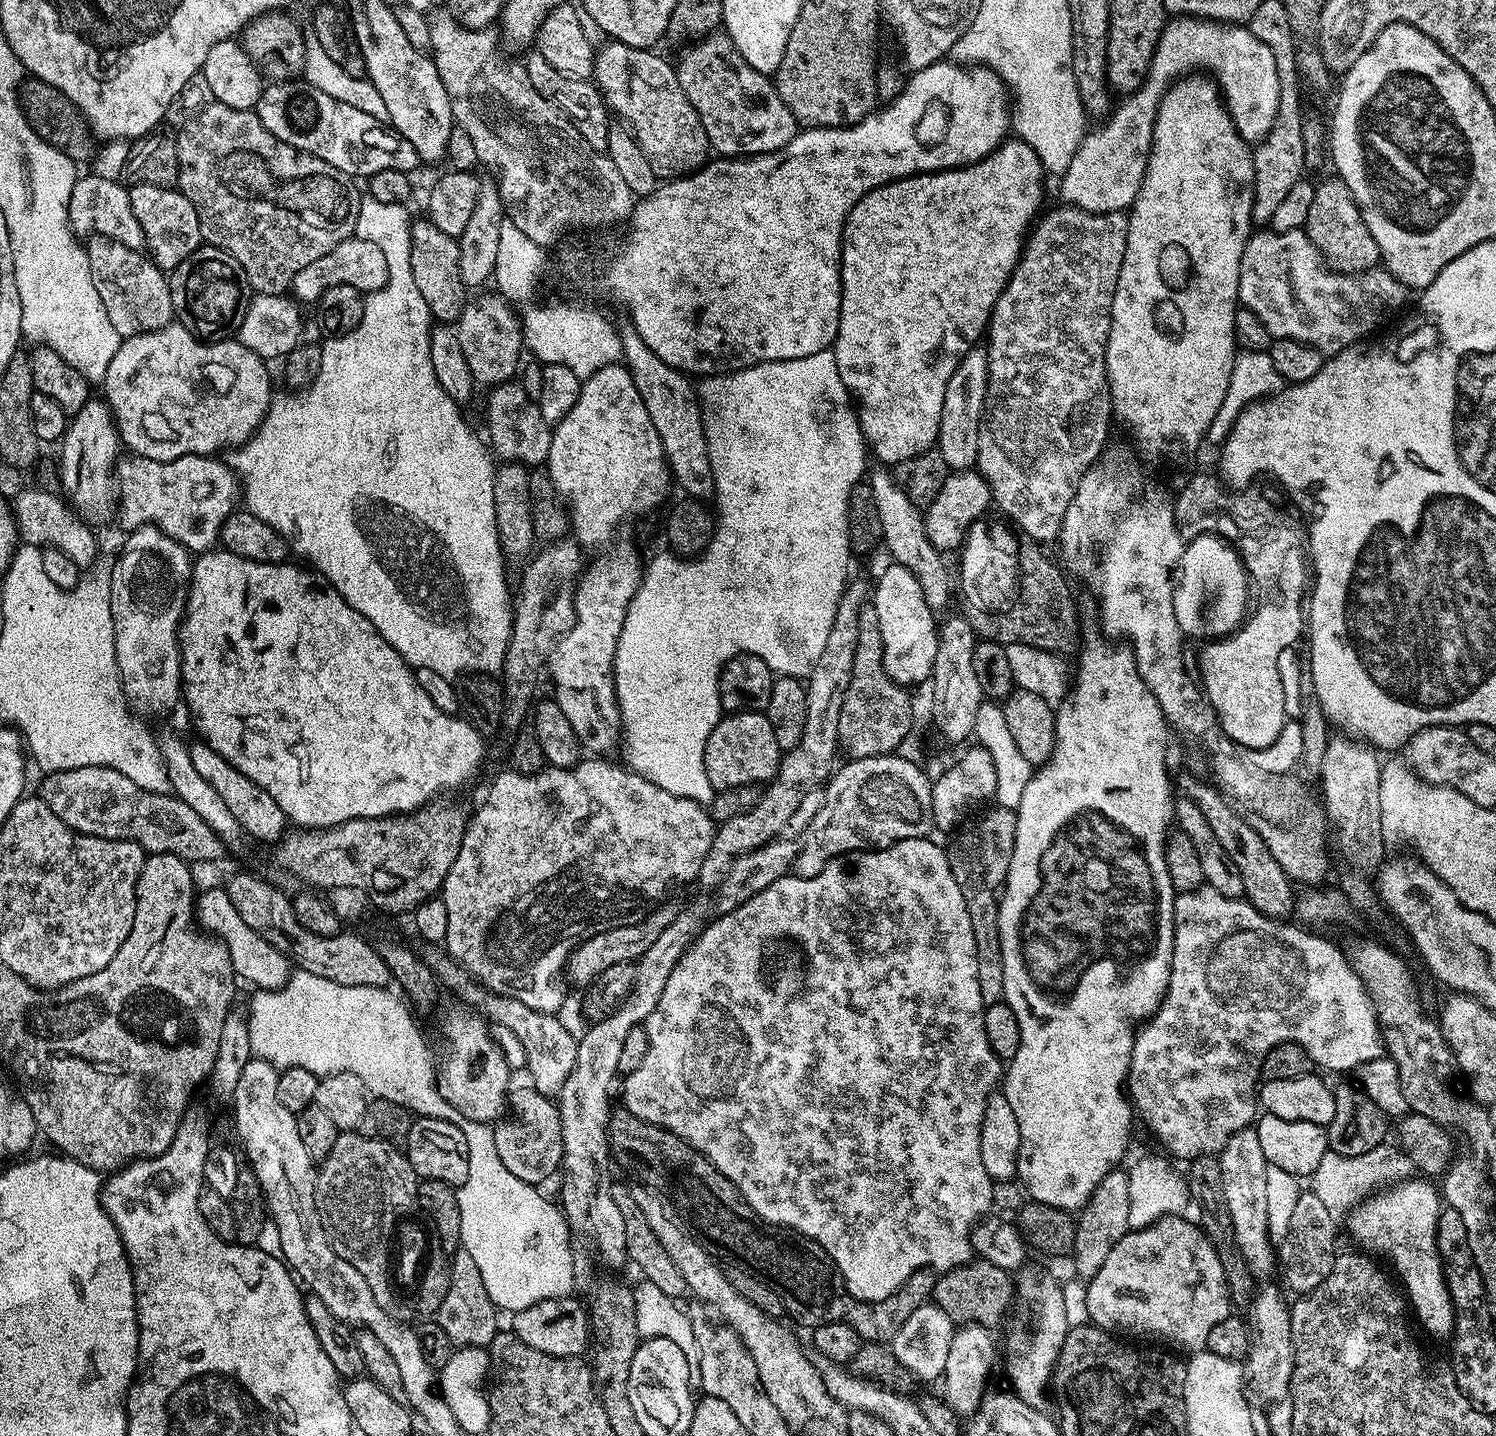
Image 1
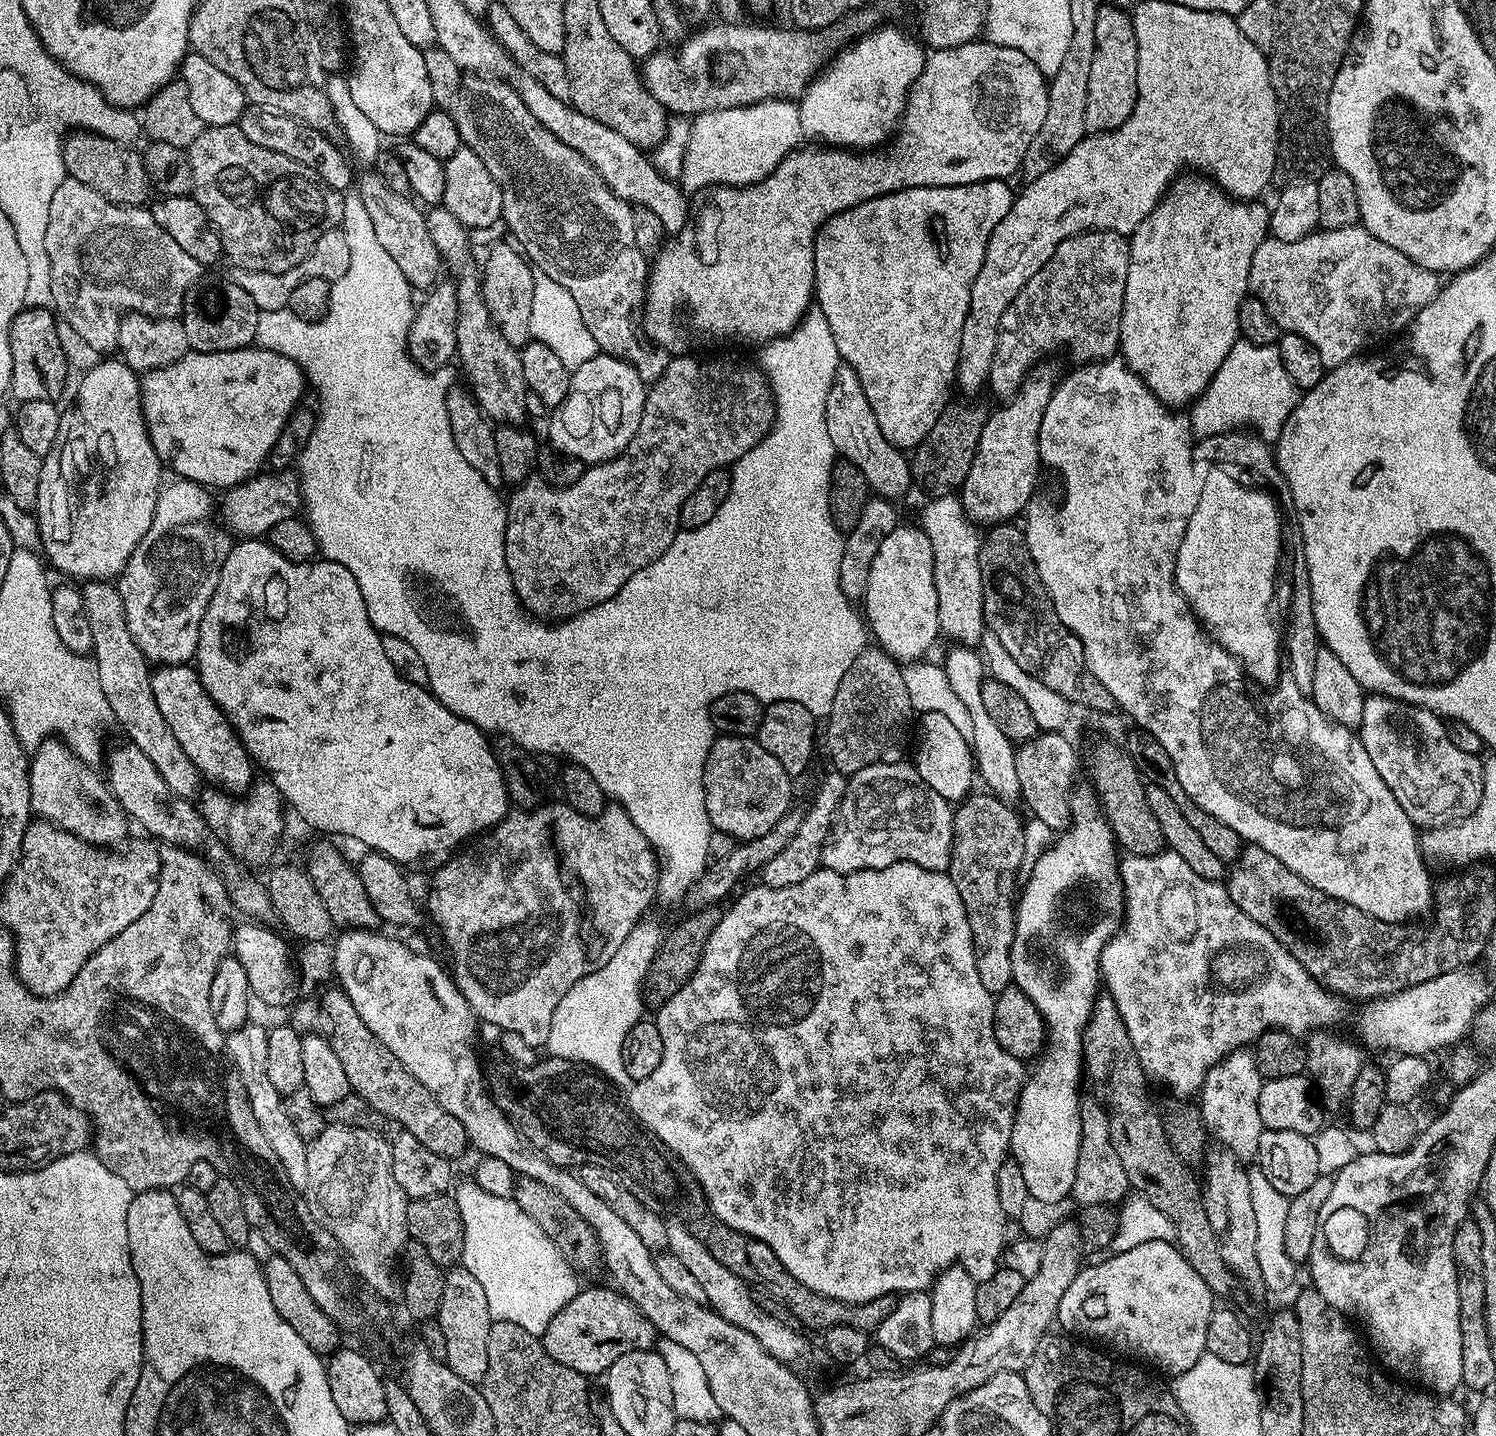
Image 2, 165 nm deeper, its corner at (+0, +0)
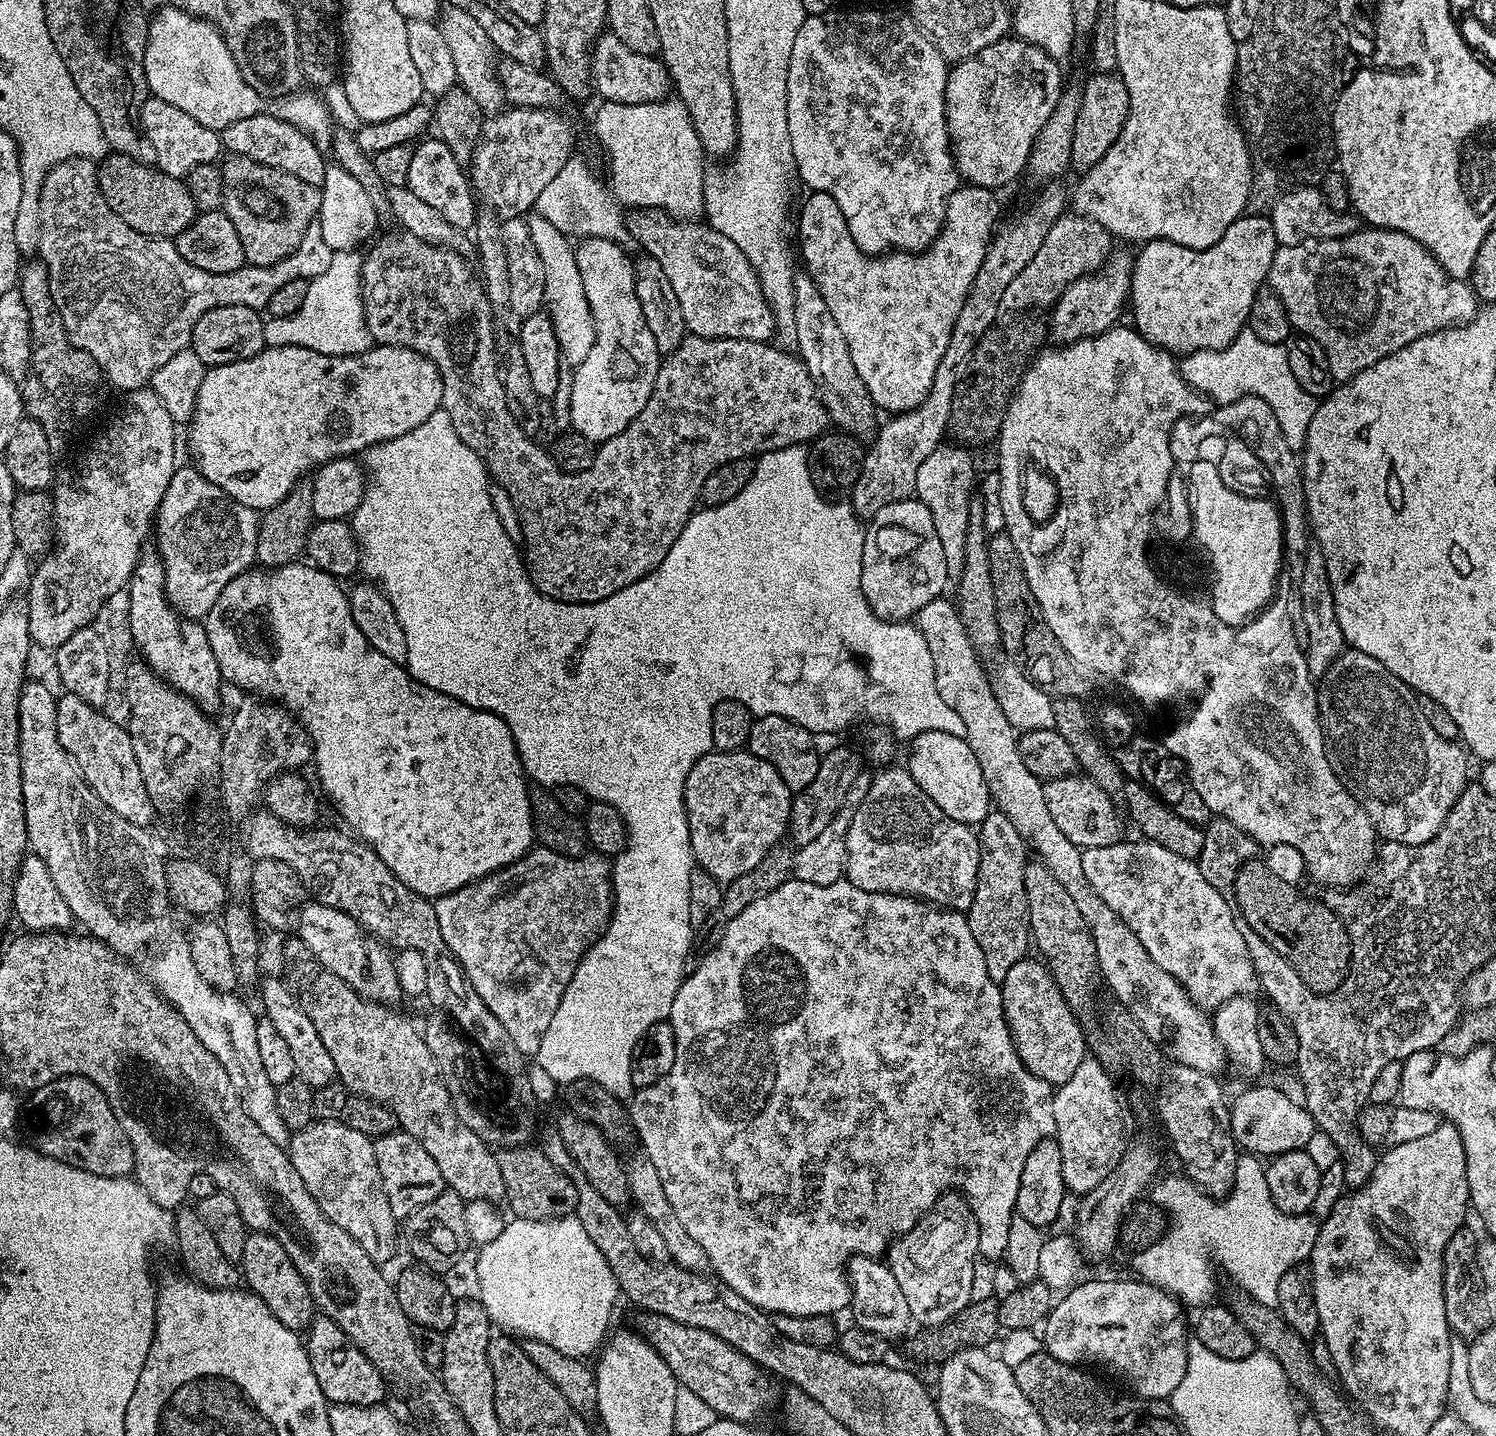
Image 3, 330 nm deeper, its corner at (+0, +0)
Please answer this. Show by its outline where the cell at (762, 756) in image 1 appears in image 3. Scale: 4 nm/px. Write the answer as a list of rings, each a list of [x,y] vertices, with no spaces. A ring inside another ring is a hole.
[[[713,750],[697,755],[690,774],[686,774],[686,782],[684,783],[684,810],[688,814],[690,846],[692,847],[692,859],[695,867],[705,871],[706,874],[714,877],[719,882],[733,880],[742,874],[746,874],[746,870],[754,870],[754,866],[758,866],[758,862],[762,862],[762,858],[766,858],[768,851],[775,844],[781,843],[785,839],[788,832],[788,819],[790,818],[790,810],[792,809],[793,795],[794,793],[786,786],[786,782],[782,782],[782,778],[778,778],[778,770],[774,770],[774,766],[770,766],[770,762],[762,762],[762,758],[758,758],[753,752],[747,750],[717,752]]]

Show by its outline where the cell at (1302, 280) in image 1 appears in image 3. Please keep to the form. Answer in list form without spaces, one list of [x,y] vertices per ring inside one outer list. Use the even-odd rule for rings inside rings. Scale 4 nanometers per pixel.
[[[1361,227],[1358,232],[1351,232],[1342,238],[1330,238],[1329,240],[1307,240],[1301,244],[1281,244],[1274,254],[1274,262],[1270,262],[1270,270],[1266,281],[1267,287],[1282,298],[1282,306],[1286,306],[1286,314],[1290,318],[1293,329],[1299,335],[1309,336],[1322,350],[1326,350],[1326,358],[1330,362],[1333,381],[1343,382],[1354,378],[1366,366],[1374,366],[1378,358],[1386,358],[1386,354],[1394,354],[1402,350],[1402,346],[1410,346],[1418,338],[1422,338],[1431,332],[1440,332],[1443,328],[1454,328],[1461,324],[1468,324],[1476,317],[1478,311],[1478,297],[1472,291],[1471,283],[1454,278],[1446,272],[1440,263],[1427,252],[1421,244],[1414,242],[1401,232],[1392,232],[1388,228]]]

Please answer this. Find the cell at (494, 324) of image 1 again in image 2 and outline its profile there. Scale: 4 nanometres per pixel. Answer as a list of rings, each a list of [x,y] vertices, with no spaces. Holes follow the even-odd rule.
[[[496,244],[488,252],[484,264],[482,260],[482,279],[480,289],[492,320],[502,330],[506,342],[523,346],[528,343],[530,330],[530,310],[534,303],[534,282],[536,272],[519,247],[508,244]]]

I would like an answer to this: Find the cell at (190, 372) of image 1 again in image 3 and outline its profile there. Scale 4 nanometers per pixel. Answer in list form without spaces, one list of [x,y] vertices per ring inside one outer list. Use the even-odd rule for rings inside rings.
[[[376,344],[357,356],[331,356],[322,354],[318,350],[310,350],[302,346],[282,346],[281,348],[264,347],[254,358],[242,362],[230,362],[229,364],[213,364],[204,373],[202,390],[198,390],[198,398],[194,406],[194,414],[190,421],[188,432],[188,444],[192,447],[194,467],[201,472],[218,490],[222,490],[234,502],[252,509],[257,514],[263,514],[272,508],[295,484],[307,477],[309,473],[320,467],[321,464],[329,464],[332,460],[352,458],[357,454],[363,454],[376,444],[386,442],[390,438],[398,438],[414,426],[422,426],[430,414],[441,411],[442,408],[442,378],[432,362],[422,354],[418,354],[413,348],[399,348],[398,346],[386,346]]]

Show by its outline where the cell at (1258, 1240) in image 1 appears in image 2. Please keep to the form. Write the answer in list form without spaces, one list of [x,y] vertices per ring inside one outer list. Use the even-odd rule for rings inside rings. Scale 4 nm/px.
[[[1251,1051],[1232,1052],[1218,1066],[1206,1074],[1198,1093],[1198,1107],[1205,1126],[1223,1147],[1229,1148],[1241,1162],[1252,1162],[1259,1157],[1258,1142],[1264,1133],[1262,1114],[1258,1114],[1258,1094],[1262,1077]]]

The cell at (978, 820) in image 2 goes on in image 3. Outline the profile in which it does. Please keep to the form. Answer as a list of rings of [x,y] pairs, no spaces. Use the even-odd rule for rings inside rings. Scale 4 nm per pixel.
[[[992,810],[978,825],[980,857],[978,858],[978,882],[974,898],[967,910],[970,934],[982,949],[986,958],[986,970],[994,983],[1000,985],[1014,962],[1025,959],[1030,952],[1028,907],[1026,906],[1025,866],[1028,852],[1025,842],[1014,830],[1014,822],[999,810]]]

